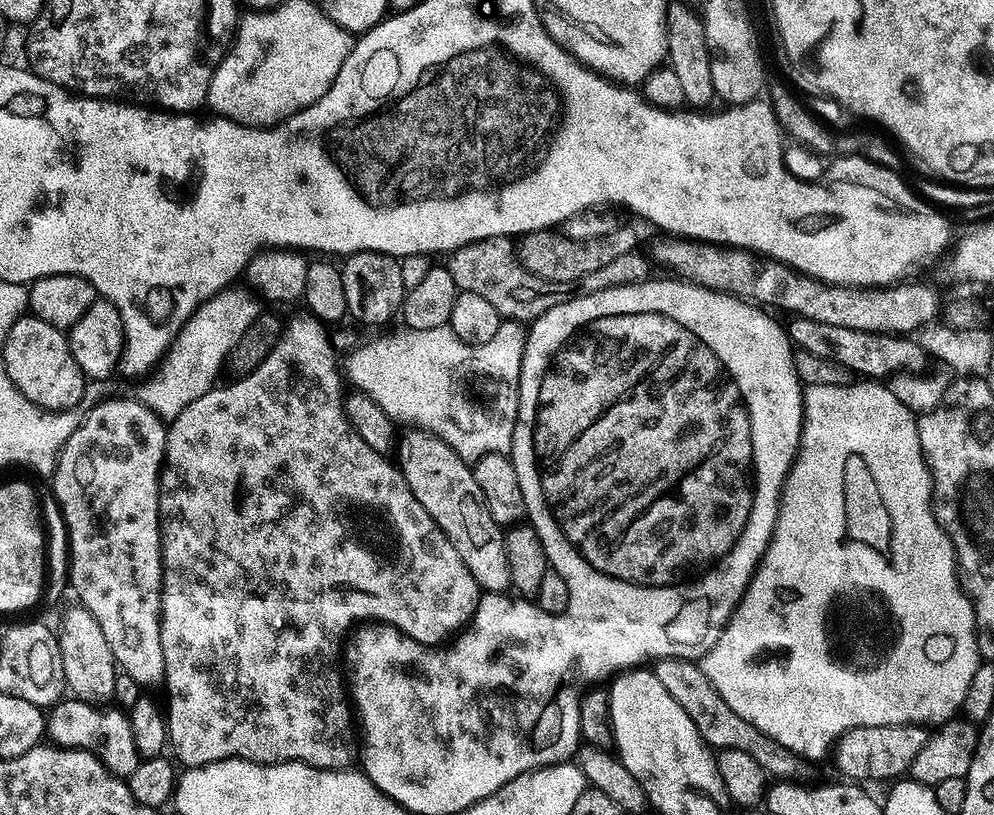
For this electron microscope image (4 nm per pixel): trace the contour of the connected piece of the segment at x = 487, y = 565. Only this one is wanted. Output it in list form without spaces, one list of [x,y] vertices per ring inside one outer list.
[[[419,430],[405,432],[408,433],[400,444],[398,464],[414,498],[422,502],[426,514],[430,514],[446,538],[450,538],[454,550],[458,550],[458,558],[466,562],[470,574],[474,574],[477,584],[485,593],[501,594],[509,591],[512,579],[510,566],[506,562],[504,532],[491,517],[469,461],[458,458],[456,451],[437,436]]]

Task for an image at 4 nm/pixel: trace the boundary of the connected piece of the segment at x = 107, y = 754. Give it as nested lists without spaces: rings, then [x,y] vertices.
[[[64,698],[52,705],[46,716],[46,736],[53,745],[61,748],[80,748],[95,752],[97,758],[108,767],[113,776],[127,778],[137,769],[140,757],[134,746],[131,719],[120,710],[100,712],[95,704],[84,700]]]

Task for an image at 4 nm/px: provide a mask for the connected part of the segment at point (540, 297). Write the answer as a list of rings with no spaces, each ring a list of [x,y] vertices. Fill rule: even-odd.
[[[487,236],[457,248],[447,257],[446,267],[460,292],[478,294],[478,298],[486,298],[486,302],[490,302],[490,306],[494,306],[494,310],[498,310],[504,320],[531,322],[546,310],[561,304],[563,300],[598,294],[607,288],[640,284],[649,279],[650,260],[645,253],[644,257],[642,252],[637,250],[621,254],[619,258],[613,258],[607,266],[601,266],[599,270],[593,270],[590,274],[578,278],[574,284],[552,284],[549,280],[530,274],[520,265],[513,241],[509,237]]]

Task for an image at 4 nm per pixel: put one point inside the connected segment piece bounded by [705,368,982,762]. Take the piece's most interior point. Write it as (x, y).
(907, 658)

